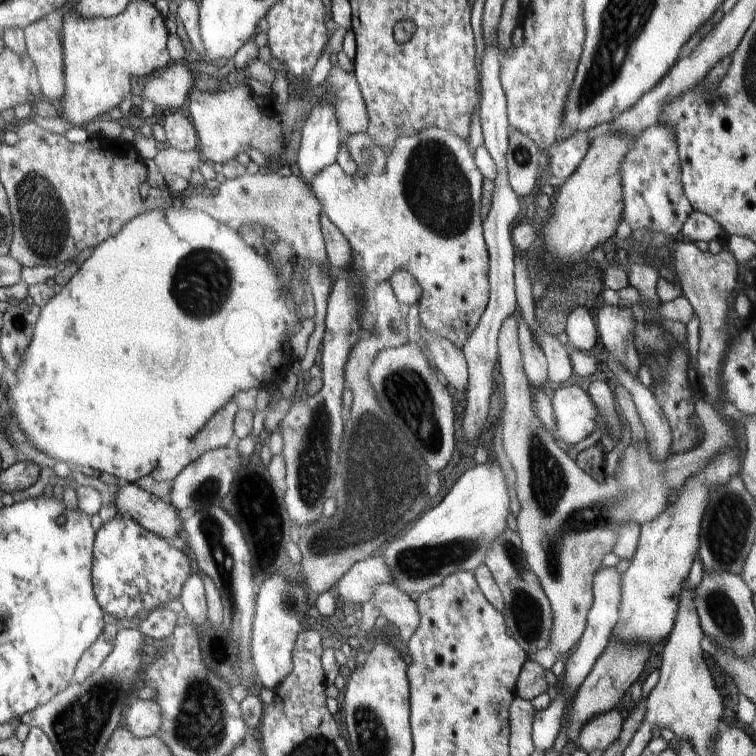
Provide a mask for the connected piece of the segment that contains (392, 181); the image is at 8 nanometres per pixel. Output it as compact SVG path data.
M426 128L418 132L415 136L398 136L396 138L394 148L386 155L386 168L382 174L364 174L359 176L348 176L340 164L326 166L322 168L316 176L311 188L318 198L318 202L322 206L323 214L342 232L342 235L350 248L352 248L353 256L360 258L360 266L366 274L366 278L371 286L378 285L380 282L389 282L390 276L396 270L408 270L420 286L422 290L422 297L419 301L420 307L420 323L424 326L425 330L432 332L434 336L442 336L446 340L450 340L452 344L462 349L464 342L470 338L470 334L474 328L478 327L478 322L486 310L486 304L489 300L489 253L483 238L483 216L481 215L481 201L483 196L483 183L485 182L484 176L476 166L476 158L471 153L469 147L469 140L462 140L456 134L452 134L450 130L441 130L440 128Z

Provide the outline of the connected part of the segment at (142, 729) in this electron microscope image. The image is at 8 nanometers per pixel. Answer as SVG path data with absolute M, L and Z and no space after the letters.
M134 700L123 712L123 723L132 732L132 736L145 738L157 735L162 722L160 706L154 700Z

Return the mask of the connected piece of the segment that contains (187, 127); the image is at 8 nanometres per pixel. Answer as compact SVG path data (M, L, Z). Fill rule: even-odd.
M180 111L165 116L164 131L171 147L181 152L191 152L199 149L199 139L188 118L184 117Z

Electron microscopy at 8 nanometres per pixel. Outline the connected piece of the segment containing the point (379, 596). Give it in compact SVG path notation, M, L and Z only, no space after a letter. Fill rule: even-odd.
M378 584L372 590L370 602L389 622L398 626L403 642L408 643L420 626L416 601L412 601L410 596L401 592L394 584Z

